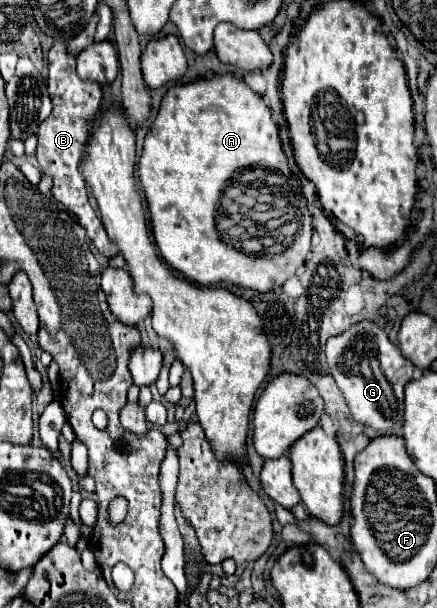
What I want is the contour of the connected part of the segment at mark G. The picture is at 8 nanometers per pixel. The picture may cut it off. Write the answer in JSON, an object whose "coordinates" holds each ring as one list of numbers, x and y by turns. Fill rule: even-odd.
{"coordinates":[[361,321,343,335,331,337,325,347,327,365,341,387,355,421,389,433,403,423,403,391,413,379,415,365,405,359,401,349,389,341,377,323]]}

